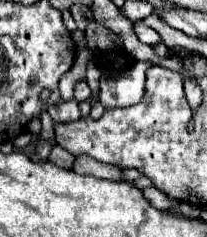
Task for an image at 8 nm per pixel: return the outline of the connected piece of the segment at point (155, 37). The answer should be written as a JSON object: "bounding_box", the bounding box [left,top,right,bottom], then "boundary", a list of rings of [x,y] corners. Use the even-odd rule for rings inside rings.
{"bounding_box":[134,23,160,45],"boundary":[[[144,23],[134,25],[134,35],[136,35],[142,43],[148,43],[148,45],[154,45],[154,43],[158,43],[158,41],[160,41],[160,35],[158,35],[154,29],[146,27]]]}

